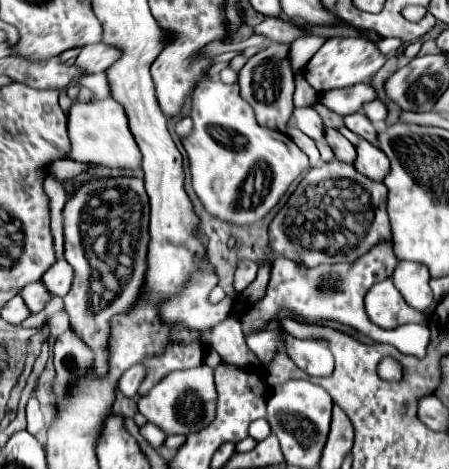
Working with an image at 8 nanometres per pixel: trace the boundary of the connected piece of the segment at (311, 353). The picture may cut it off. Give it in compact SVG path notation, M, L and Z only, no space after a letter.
M288 335L288 353L292 361L304 369L308 375L326 377L334 371L334 359L324 341L316 339L294 339Z

